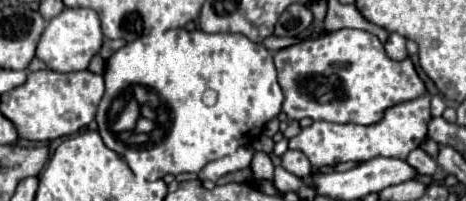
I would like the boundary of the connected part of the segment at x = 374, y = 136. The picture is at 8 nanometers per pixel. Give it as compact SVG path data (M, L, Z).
M423 93L417 99L401 101L385 109L383 117L375 125L339 125L329 121L313 121L313 125L301 129L299 135L289 139L289 149L303 151L313 167L337 165L345 161L369 161L377 155L407 159L409 151L419 147L427 135L427 123L431 119L431 93Z

